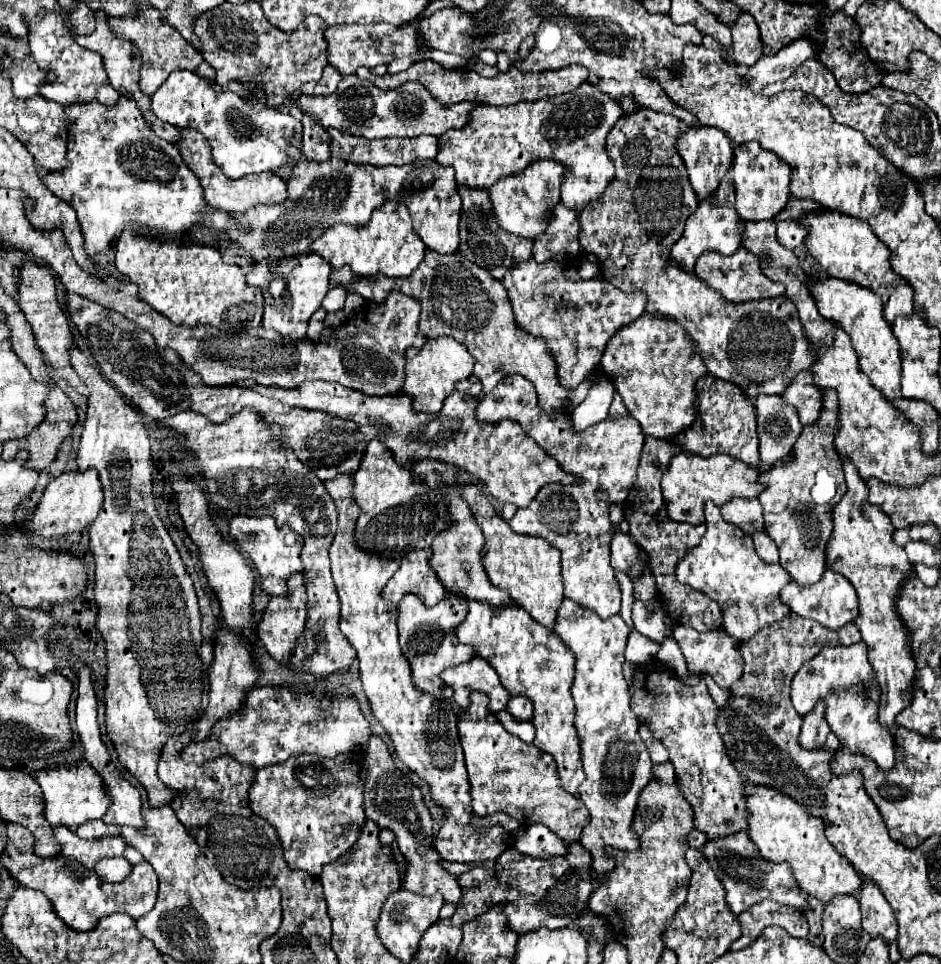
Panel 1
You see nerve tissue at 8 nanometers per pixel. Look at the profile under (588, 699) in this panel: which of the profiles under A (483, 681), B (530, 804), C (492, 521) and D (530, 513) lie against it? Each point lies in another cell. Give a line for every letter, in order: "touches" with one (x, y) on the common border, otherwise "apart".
A: apart
B: touches (589, 816)
C: touches (556, 613)
D: touches (591, 609)

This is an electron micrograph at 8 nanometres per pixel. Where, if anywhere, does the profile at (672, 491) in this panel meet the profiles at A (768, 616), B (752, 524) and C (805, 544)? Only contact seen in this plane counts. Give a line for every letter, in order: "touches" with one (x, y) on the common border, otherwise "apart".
A: touches (703, 509)
B: touches (739, 497)
C: touches (762, 482)

